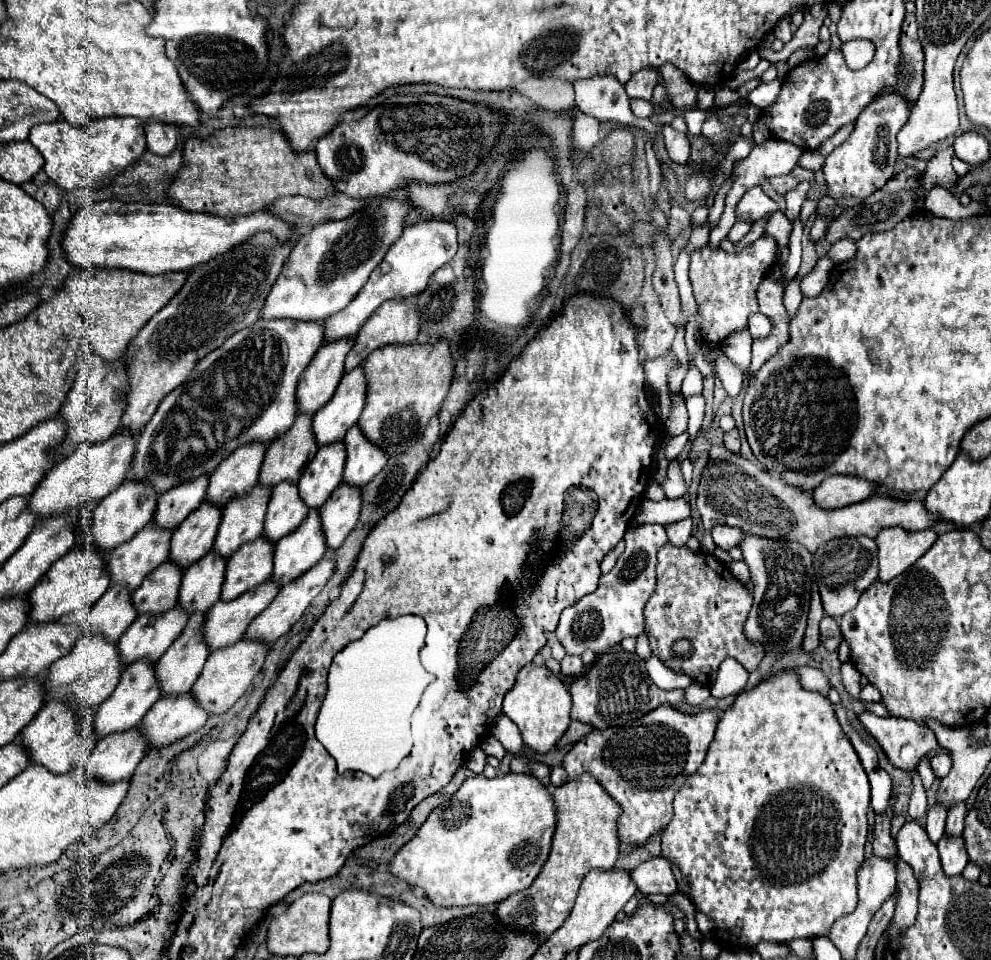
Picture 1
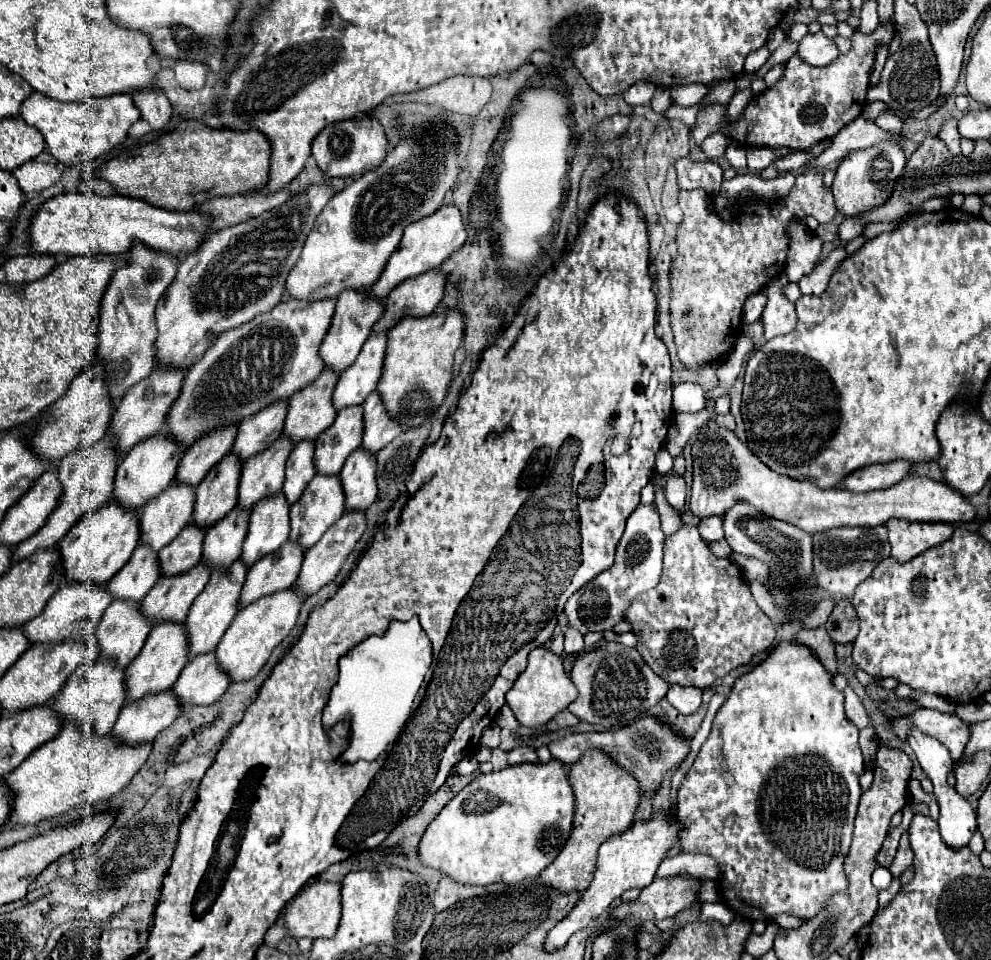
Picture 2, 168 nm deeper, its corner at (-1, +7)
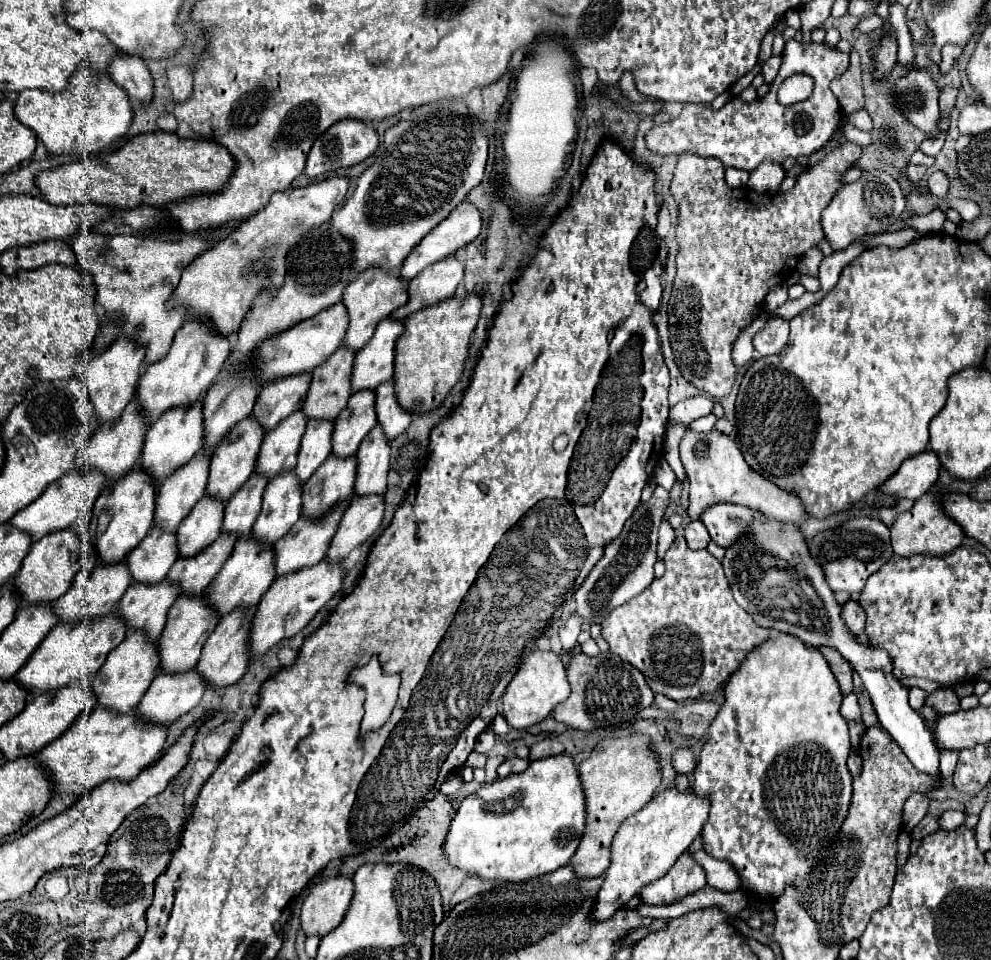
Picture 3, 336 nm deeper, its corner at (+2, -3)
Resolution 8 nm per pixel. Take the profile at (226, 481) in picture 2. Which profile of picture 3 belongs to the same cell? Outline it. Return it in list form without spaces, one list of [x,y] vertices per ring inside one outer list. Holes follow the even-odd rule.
[[[249,416],[249,420],[243,420],[241,424],[237,424],[237,428],[233,428],[233,432],[229,432],[225,446],[217,448],[217,452],[211,456],[209,480],[207,480],[207,494],[209,496],[213,496],[221,502],[227,502],[235,496],[235,492],[253,474],[253,460],[257,460],[261,440],[263,440],[263,432],[261,432],[261,428],[257,428],[257,424],[253,424],[253,416]]]

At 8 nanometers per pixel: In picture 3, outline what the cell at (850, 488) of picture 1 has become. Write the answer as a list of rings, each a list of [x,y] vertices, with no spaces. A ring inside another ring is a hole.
[[[927,450],[923,454],[905,460],[901,468],[875,490],[875,496],[881,494],[881,496],[895,496],[899,500],[901,498],[917,500],[933,488],[937,476],[939,476],[937,456],[933,456],[933,452]]]

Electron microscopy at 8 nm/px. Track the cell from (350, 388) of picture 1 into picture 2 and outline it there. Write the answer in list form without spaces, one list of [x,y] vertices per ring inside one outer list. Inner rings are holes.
[[[386,332],[370,334],[356,362],[344,374],[340,374],[340,380],[334,390],[334,406],[338,410],[362,404],[364,398],[376,390],[382,378],[386,342],[388,342]]]

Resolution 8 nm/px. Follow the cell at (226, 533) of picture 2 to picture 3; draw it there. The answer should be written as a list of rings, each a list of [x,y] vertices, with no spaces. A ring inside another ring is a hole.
[[[249,478],[245,486],[241,486],[241,492],[225,504],[225,516],[223,516],[223,534],[235,534],[237,538],[247,538],[255,518],[261,510],[261,496],[265,490],[265,480],[253,480]]]

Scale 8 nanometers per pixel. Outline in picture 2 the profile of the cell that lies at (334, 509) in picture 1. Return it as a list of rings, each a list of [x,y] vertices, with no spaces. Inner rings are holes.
[[[358,448],[348,456],[340,472],[346,510],[366,510],[376,500],[376,468],[376,454],[364,454],[364,450]]]

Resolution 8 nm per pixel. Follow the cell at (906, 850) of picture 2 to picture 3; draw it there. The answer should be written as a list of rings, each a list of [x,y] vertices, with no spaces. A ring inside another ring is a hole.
[[[925,816],[925,818],[911,830],[911,840],[917,840],[919,836],[927,836],[927,834],[931,834],[933,830],[939,830],[937,816]]]

